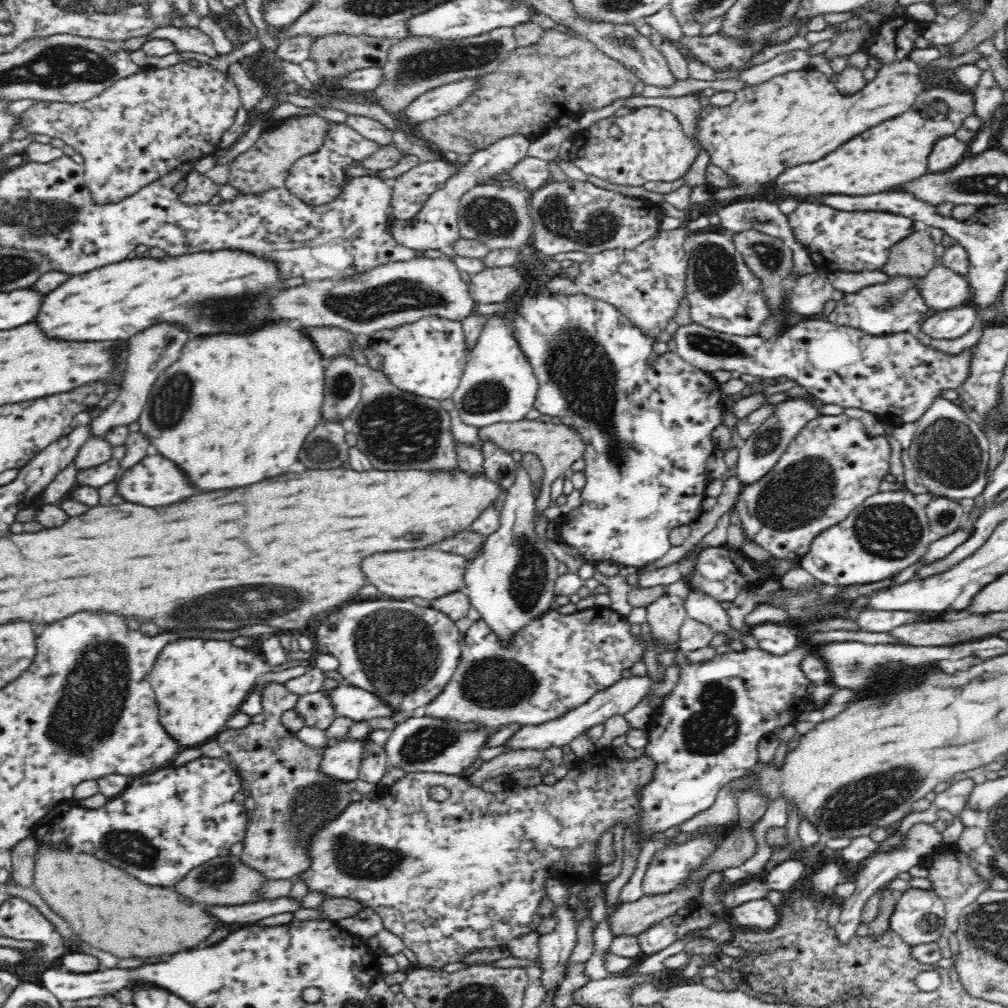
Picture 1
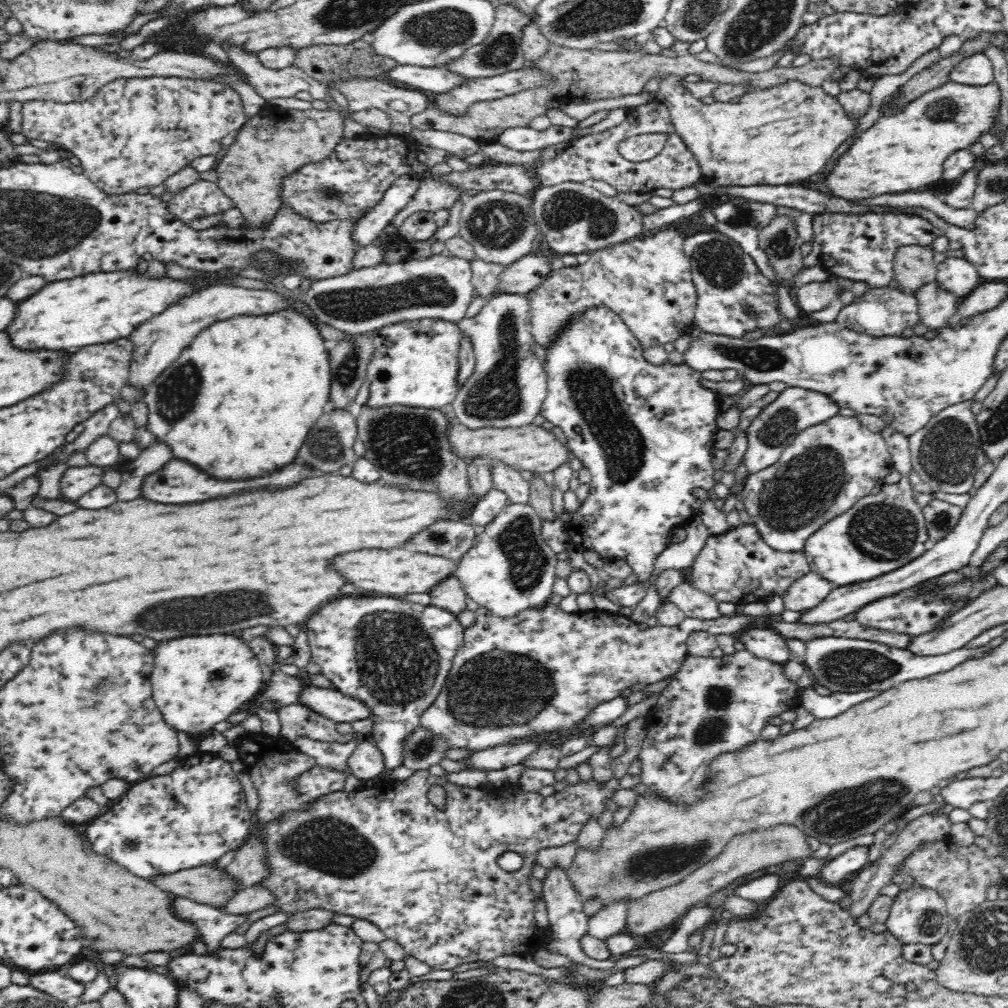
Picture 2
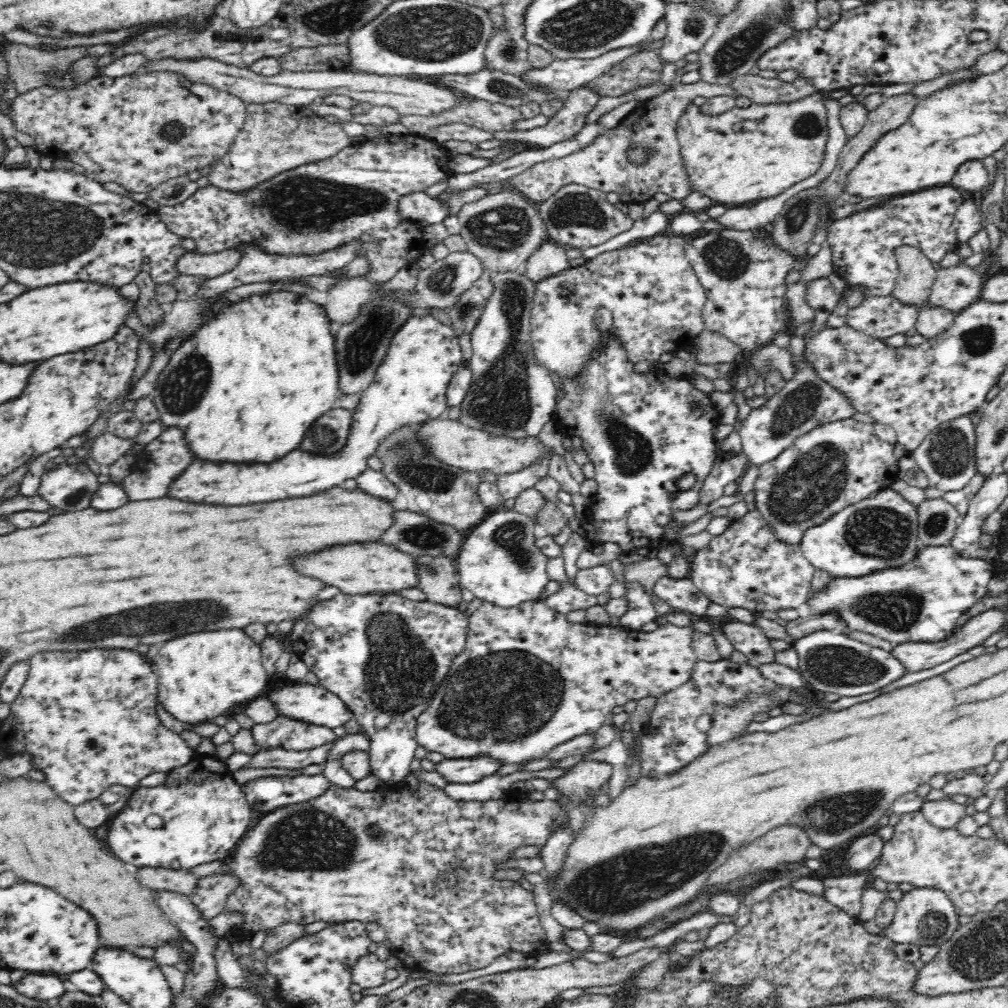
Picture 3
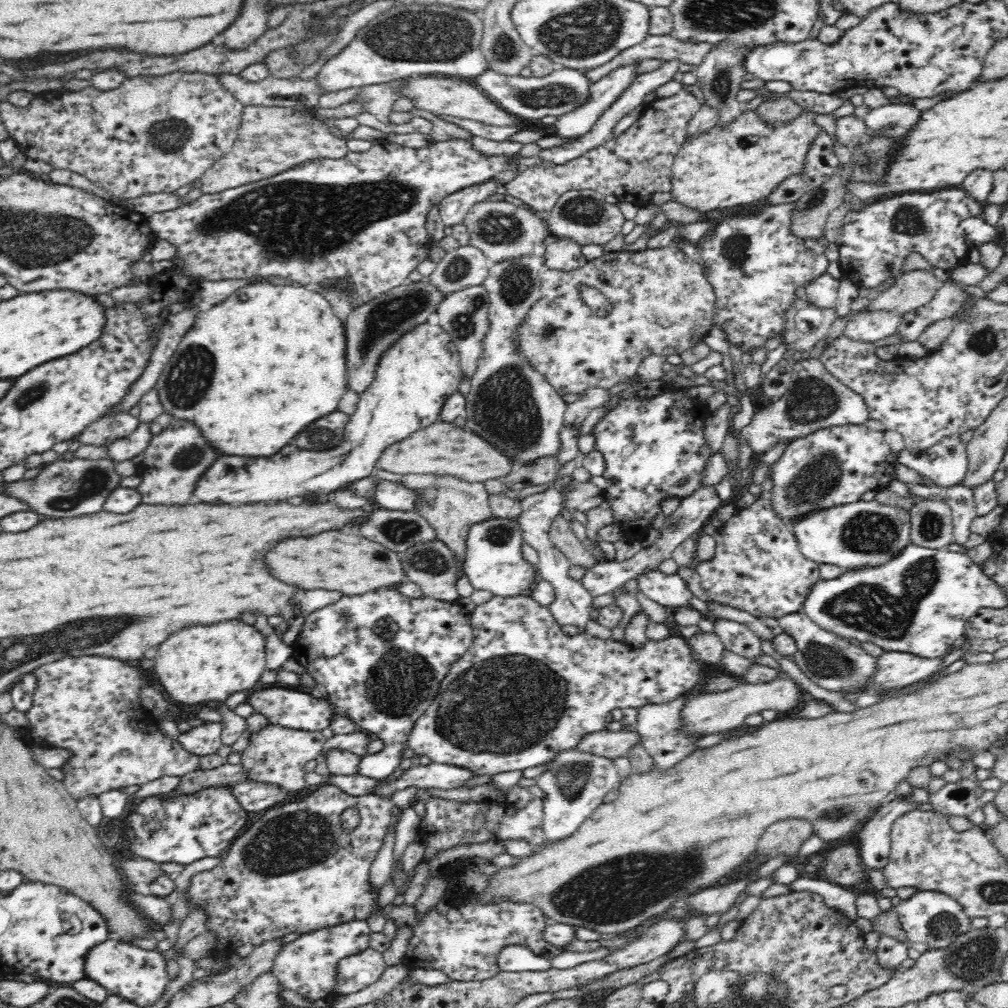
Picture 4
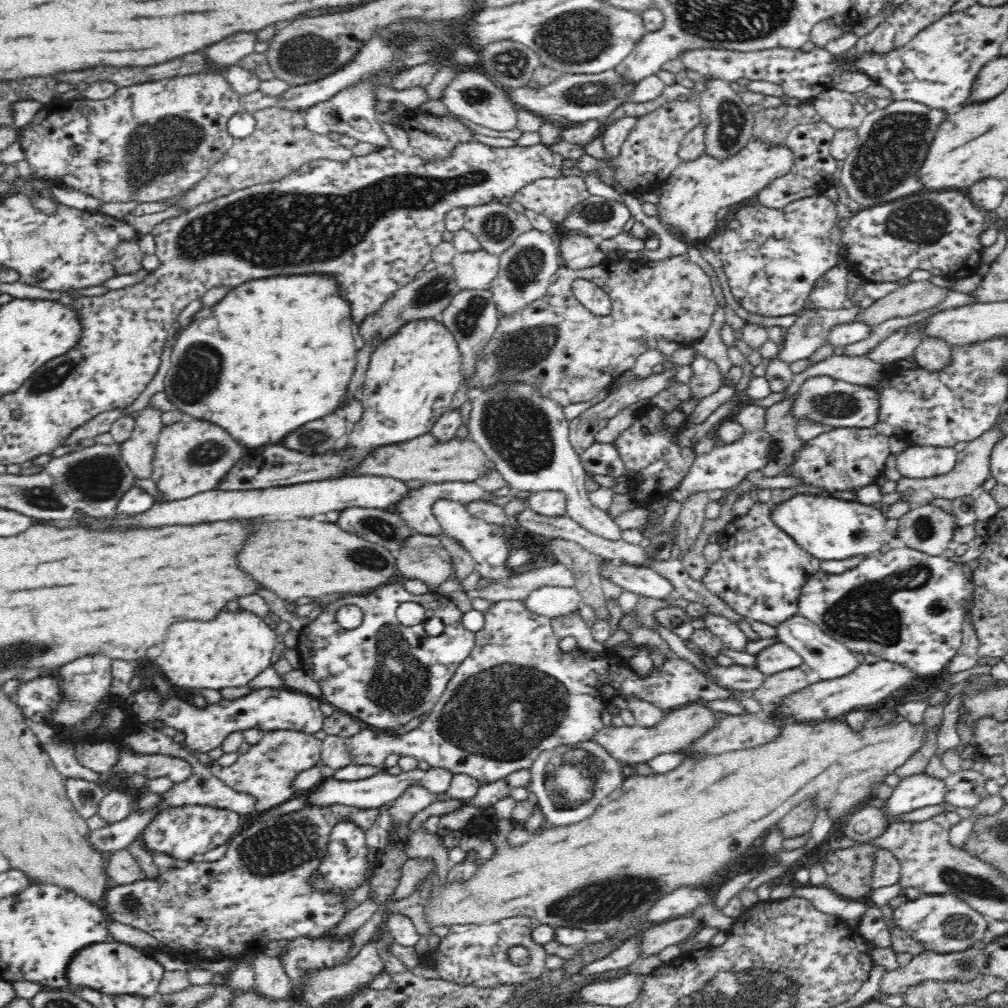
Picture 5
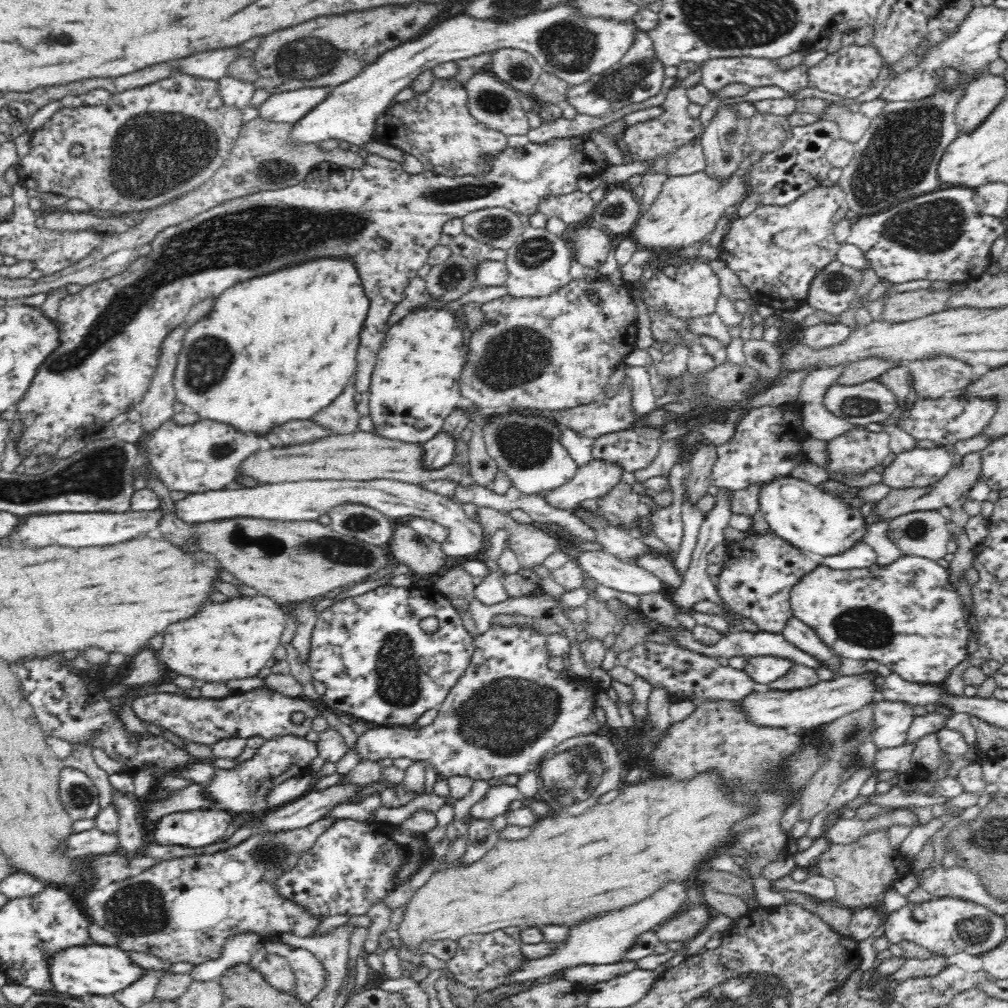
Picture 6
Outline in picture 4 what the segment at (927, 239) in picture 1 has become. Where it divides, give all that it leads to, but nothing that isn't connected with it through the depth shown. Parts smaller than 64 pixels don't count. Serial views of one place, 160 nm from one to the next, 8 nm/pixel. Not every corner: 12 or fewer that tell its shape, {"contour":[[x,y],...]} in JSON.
{"contour":[[911,268],[862,311],[902,316],[927,305],[943,284]]}

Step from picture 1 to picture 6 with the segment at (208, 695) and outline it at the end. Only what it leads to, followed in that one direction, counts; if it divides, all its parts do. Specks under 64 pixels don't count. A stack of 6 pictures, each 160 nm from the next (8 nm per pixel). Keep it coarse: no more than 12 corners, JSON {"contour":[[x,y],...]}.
{"contour":[[266,596],[206,602],[156,652],[228,682],[266,666],[291,613]]}

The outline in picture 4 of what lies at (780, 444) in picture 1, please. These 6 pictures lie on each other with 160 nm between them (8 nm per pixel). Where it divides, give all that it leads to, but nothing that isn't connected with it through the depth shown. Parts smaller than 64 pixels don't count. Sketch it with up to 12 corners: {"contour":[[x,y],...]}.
{"contour":[[819,360],[739,430],[753,452],[869,421],[863,396]]}

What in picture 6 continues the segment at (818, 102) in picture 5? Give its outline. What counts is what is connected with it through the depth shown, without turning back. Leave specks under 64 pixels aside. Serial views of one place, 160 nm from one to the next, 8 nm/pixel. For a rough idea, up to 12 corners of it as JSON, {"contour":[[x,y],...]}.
{"contour":[[832,105],[823,115],[857,143],[871,121],[860,111]]}

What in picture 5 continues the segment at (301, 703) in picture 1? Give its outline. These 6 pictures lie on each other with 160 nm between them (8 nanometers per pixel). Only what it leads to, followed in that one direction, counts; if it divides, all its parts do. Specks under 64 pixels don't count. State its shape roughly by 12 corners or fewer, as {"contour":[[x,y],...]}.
{"contour":[[265,733],[210,772],[265,811],[299,793],[321,760],[321,735]]}

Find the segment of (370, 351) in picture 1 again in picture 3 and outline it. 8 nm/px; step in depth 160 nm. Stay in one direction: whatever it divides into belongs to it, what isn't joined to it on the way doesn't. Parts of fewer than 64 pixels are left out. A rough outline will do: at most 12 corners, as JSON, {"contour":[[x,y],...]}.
{"contour":[[411,316],[351,411],[338,454],[268,466],[196,460],[170,486],[244,506],[320,494],[389,434],[448,410],[450,325]]}

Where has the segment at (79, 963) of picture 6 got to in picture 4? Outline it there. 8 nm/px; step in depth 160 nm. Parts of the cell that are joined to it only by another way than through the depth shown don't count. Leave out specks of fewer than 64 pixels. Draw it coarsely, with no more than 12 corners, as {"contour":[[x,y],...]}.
{"contour":[[111,937],[88,950],[84,976],[139,1007],[169,983],[157,950]]}

